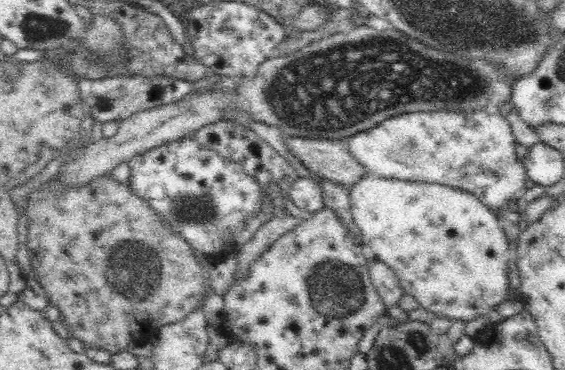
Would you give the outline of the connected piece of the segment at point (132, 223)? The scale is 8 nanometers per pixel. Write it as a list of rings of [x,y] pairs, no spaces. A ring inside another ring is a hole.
[[[108,174],[102,176],[97,181],[89,183],[85,188],[73,189],[69,193],[62,194],[58,198],[58,194],[54,194],[54,190],[48,190],[48,181],[41,185],[40,188],[34,190],[30,194],[28,200],[26,214],[29,220],[29,232],[27,234],[31,259],[31,268],[38,278],[42,288],[45,289],[50,299],[50,304],[59,307],[61,311],[61,319],[65,320],[75,337],[83,342],[83,345],[93,348],[103,348],[112,354],[129,350],[133,345],[141,344],[150,340],[159,328],[168,324],[182,321],[186,317],[194,314],[205,305],[207,299],[212,295],[212,281],[210,273],[212,273],[211,263],[206,257],[197,255],[188,246],[188,243],[178,234],[174,234],[172,230],[160,221],[158,215],[142,198],[136,198],[130,194],[130,188],[127,184],[120,185],[108,178]]]

